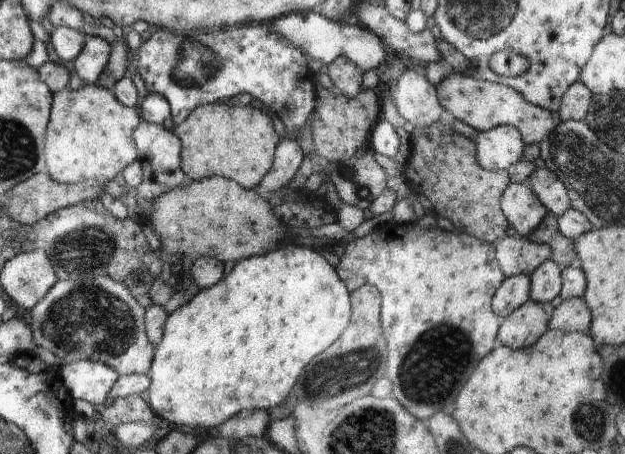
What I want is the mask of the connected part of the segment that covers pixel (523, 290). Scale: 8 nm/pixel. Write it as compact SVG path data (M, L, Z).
M528 274L508 276L500 284L491 301L491 308L496 315L508 318L514 310L530 300L530 277Z

